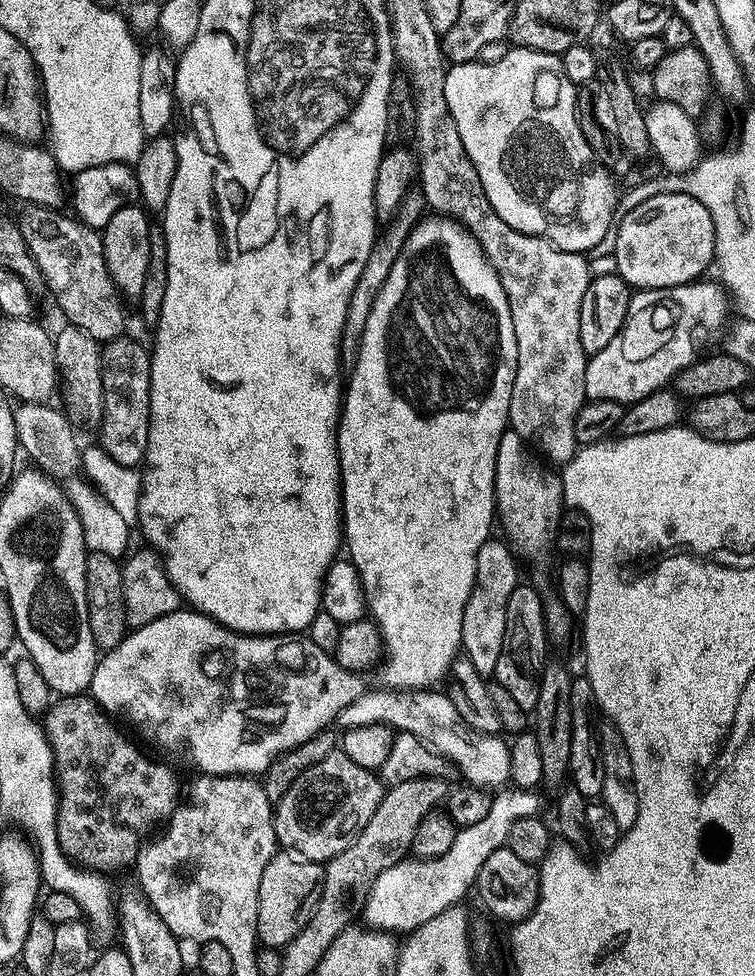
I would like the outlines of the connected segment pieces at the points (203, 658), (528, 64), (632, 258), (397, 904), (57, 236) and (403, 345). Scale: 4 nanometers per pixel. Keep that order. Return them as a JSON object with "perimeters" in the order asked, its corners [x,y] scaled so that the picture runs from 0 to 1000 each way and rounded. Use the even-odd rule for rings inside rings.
{"perimeters":[[[[234,625],[220,628],[219,631],[207,633],[197,639],[176,642],[164,656],[156,658],[156,662],[142,665],[128,675],[119,712],[122,716],[131,719],[139,730],[152,732],[155,735],[166,734],[193,757],[203,758],[209,765],[219,766],[220,769],[229,770],[230,774],[240,775],[244,779],[250,779],[261,787],[258,789],[261,792],[277,795],[343,796],[354,791],[355,786],[370,775],[400,764],[400,760],[416,756],[416,752],[430,749],[438,743],[434,742],[438,738],[441,741],[449,735],[450,730],[458,727],[458,723],[464,723],[464,719],[469,719],[469,715],[474,715],[485,708],[481,692],[452,684],[444,675],[430,665],[421,663],[412,654],[393,654],[387,650],[336,652],[310,648],[305,643],[298,643],[289,636],[279,635],[269,627],[248,626]]],[[[678,47],[674,48],[669,57],[660,59],[660,64],[597,67],[588,75],[588,91],[591,92],[591,109],[596,109],[601,129],[607,129],[607,137],[612,140],[612,148],[617,150],[620,161],[628,166],[628,172],[633,174],[638,195],[644,195],[644,203],[649,203],[649,211],[654,211],[654,219],[660,219],[660,223],[665,223],[665,227],[670,227],[670,232],[694,238],[698,242],[719,242],[736,254],[743,254],[751,258],[783,259],[784,254],[791,252],[792,248],[808,239],[808,235],[812,233],[819,194],[816,195],[816,184],[811,181],[815,179],[789,163],[787,154],[779,149],[771,137],[771,129],[763,116],[766,90],[764,87],[755,84],[755,80],[750,80],[740,56]]],[[[899,195],[879,196],[865,196],[864,202],[821,223],[813,234],[817,242],[817,280],[842,297],[891,295],[899,291],[914,291],[926,288],[931,284],[927,282],[936,275],[942,276],[946,270],[948,241],[946,223],[940,223],[940,215],[935,215],[935,211],[925,207],[925,203],[914,203],[914,199],[903,199]]],[[[669,805],[656,813],[649,822],[649,830],[628,846],[617,846],[605,851],[601,864],[591,875],[575,879],[536,879],[528,881],[517,891],[506,891],[487,913],[487,923],[482,925],[481,942],[499,953],[521,957],[546,956],[550,951],[580,941],[592,930],[603,930],[619,914],[626,913],[633,891],[638,883],[654,875],[654,871],[672,866],[675,846],[689,838],[711,835],[711,813],[703,807]]],[[[37,211],[32,215],[33,217],[24,221],[29,244],[34,248],[38,260],[50,273],[56,291],[69,298],[75,314],[85,319],[83,327],[91,332],[106,335],[131,350],[154,347],[166,339],[164,316],[167,311],[154,295],[154,290],[148,288],[143,280],[134,239],[126,234],[109,230],[99,220],[83,221],[86,219],[83,216],[72,213]]],[[[584,219],[563,220],[543,244],[538,244],[532,260],[527,260],[527,265],[517,276],[517,285],[511,285],[501,305],[495,305],[490,326],[485,326],[477,362],[464,377],[466,386],[458,389],[450,419],[450,438],[445,441],[445,456],[450,466],[450,507],[456,526],[453,553],[458,558],[460,573],[472,581],[482,601],[486,626],[501,640],[511,663],[511,676],[515,676],[513,700],[526,707],[567,705],[576,702],[572,701],[576,697],[587,698],[611,667],[612,629],[628,600],[633,564],[653,548],[660,453],[674,438],[675,404],[681,400],[685,375],[686,350],[681,344],[681,326],[675,322],[673,302],[634,247],[608,225]]]]}

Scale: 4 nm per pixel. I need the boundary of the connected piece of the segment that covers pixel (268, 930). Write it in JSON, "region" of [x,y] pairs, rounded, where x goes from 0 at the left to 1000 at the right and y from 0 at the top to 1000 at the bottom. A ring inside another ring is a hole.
{"region":[[[367,871],[347,891],[347,904],[342,904],[342,957],[340,964],[348,970],[375,972],[411,945],[426,916],[429,890],[417,881],[404,881],[389,873]]]}

